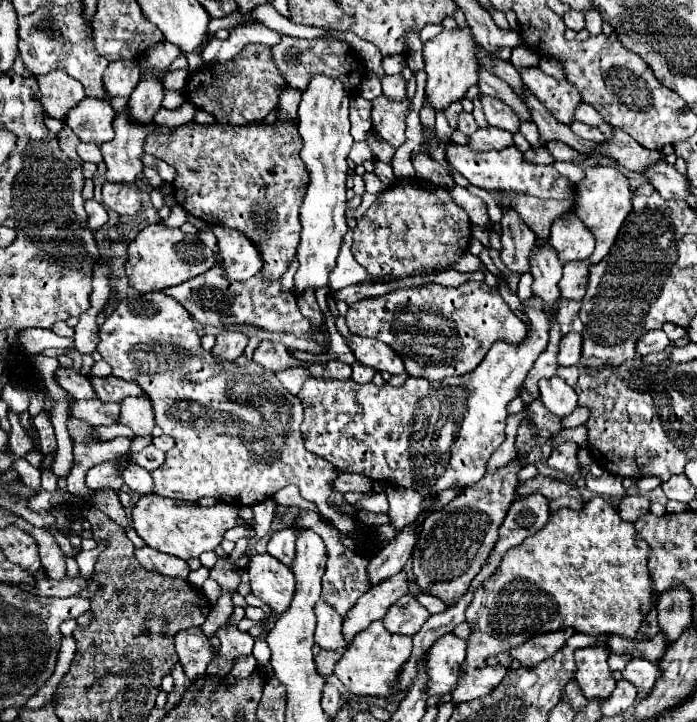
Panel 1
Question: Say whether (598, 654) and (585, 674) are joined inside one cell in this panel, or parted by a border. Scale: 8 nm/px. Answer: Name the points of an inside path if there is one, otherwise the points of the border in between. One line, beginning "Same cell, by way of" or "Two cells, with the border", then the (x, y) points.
Same cell, by way of (590, 664), (587, 674)

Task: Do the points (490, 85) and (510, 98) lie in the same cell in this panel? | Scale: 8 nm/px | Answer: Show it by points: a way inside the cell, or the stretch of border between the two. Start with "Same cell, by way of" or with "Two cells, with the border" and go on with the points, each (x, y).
Same cell, by way of (500, 89)

